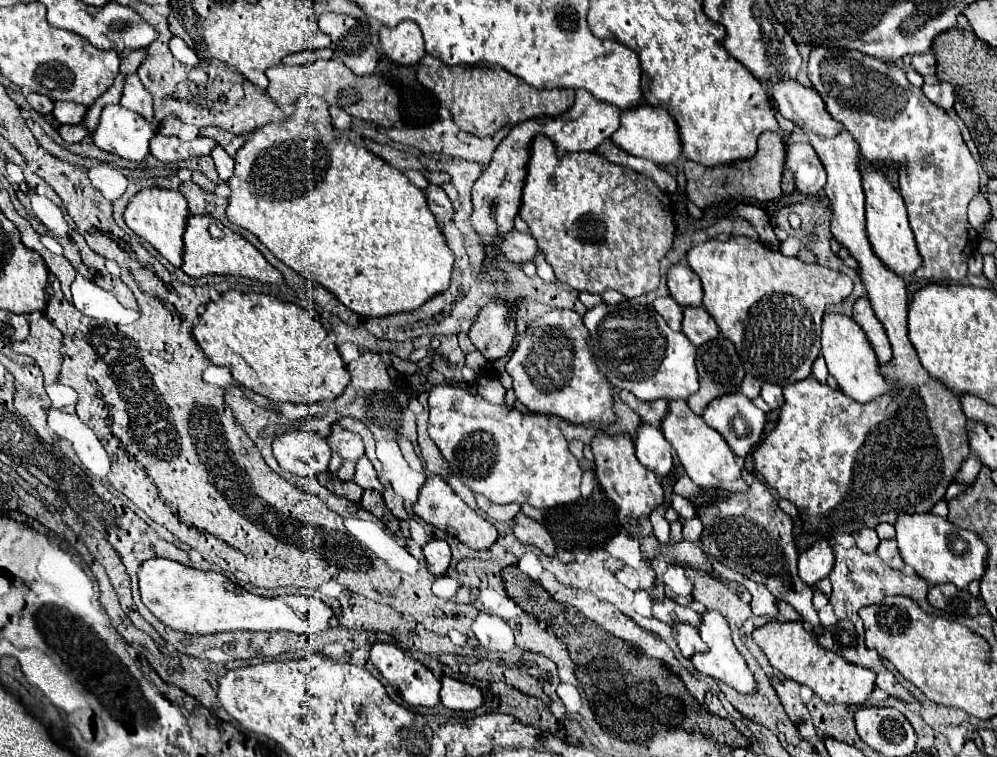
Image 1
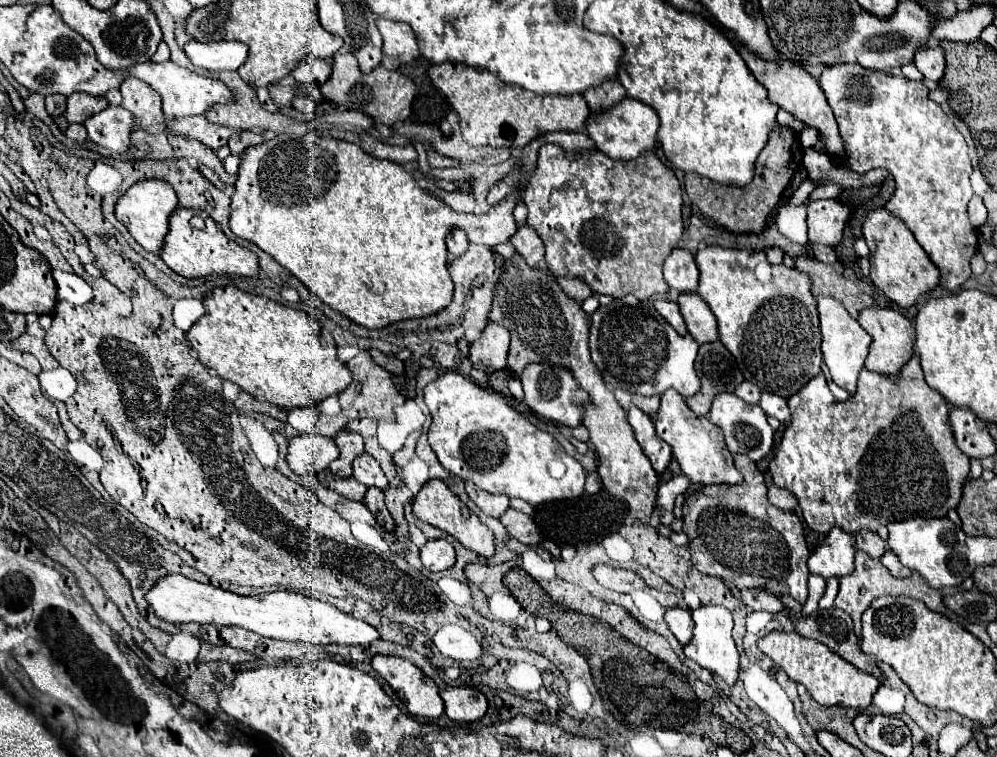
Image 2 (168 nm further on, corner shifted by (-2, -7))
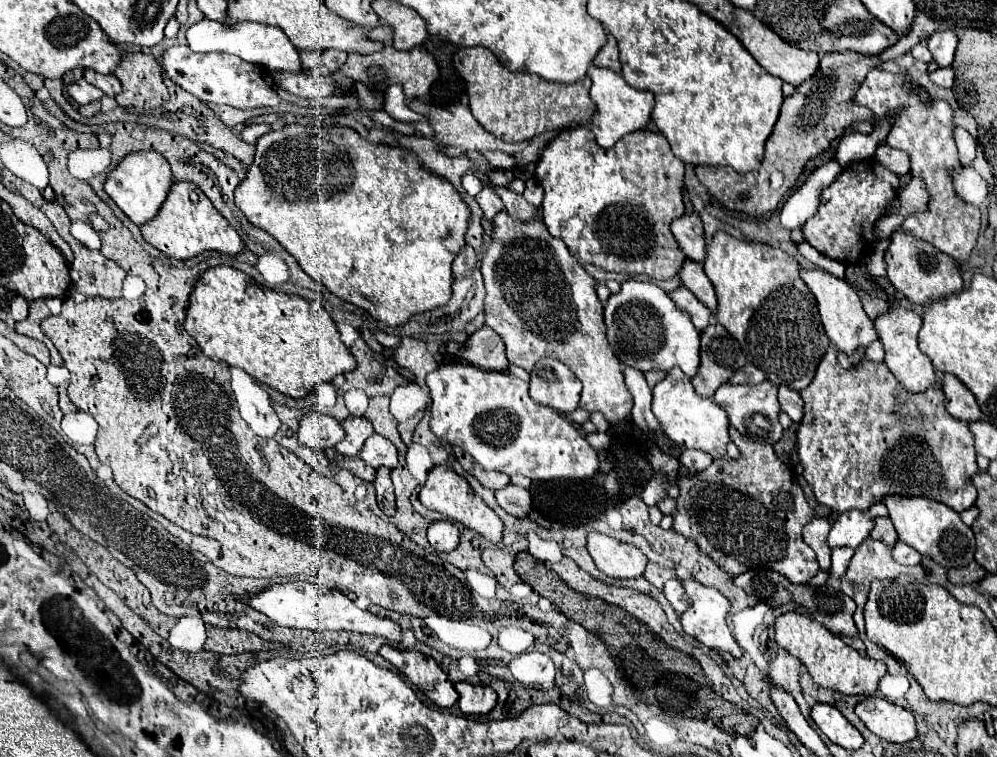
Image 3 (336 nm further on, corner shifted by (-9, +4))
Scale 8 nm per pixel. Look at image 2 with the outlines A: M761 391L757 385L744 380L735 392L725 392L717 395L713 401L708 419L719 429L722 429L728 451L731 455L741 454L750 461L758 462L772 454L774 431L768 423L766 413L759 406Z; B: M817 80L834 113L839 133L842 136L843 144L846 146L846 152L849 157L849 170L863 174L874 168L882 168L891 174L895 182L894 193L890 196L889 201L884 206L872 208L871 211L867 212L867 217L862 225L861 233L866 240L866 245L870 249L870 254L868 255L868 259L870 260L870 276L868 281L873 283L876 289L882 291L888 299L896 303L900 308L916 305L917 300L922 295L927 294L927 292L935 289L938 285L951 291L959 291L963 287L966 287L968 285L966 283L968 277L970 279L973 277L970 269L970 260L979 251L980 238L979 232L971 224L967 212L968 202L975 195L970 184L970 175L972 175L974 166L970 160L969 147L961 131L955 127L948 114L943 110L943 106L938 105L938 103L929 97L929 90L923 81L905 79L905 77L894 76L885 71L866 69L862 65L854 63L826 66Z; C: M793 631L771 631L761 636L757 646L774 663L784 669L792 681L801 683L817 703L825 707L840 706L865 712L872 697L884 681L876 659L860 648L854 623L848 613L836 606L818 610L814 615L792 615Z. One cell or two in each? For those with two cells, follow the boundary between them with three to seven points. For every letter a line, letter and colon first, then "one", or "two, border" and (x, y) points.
A: two, border (734, 393), (745, 402), (758, 405)
B: two, border (883, 207), (887, 208), (904, 223), (931, 262), (939, 270), (939, 284)
C: two, border (794, 630), (825, 644), (856, 667), (873, 674), (880, 682)

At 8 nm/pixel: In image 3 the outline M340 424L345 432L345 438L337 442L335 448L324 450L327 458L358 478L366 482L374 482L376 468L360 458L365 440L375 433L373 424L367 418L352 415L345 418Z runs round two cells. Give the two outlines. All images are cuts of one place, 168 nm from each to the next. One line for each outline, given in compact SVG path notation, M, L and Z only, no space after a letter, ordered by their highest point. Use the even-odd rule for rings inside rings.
M352 415L340 424L345 432L345 438L334 446L337 453L346 457L360 456L365 440L375 433L373 424L367 418Z
M329 448L329 450L324 451L327 458L337 463L337 466L340 466L340 468L352 472L352 474L358 476L358 478L361 478L362 480L366 480L366 482L374 482L376 468L373 468L373 466L363 461L360 456L346 457L337 453L337 449L335 448Z

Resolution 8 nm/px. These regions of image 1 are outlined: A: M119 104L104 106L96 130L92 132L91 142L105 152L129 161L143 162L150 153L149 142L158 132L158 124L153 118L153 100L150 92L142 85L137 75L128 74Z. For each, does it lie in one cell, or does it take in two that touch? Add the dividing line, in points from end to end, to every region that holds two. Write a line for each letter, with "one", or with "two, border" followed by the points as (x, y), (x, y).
A: two, border (119, 104), (136, 111), (154, 123)

